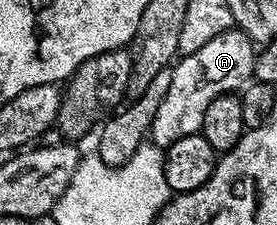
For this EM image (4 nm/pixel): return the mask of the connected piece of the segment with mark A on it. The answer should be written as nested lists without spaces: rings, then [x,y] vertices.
[[[238,28],[221,32],[197,52],[184,54],[174,63],[173,84],[169,87],[157,114],[153,117],[149,138],[154,145],[166,148],[181,140],[181,136],[200,133],[205,120],[205,108],[217,96],[230,94],[248,85],[254,72],[256,43]]]

